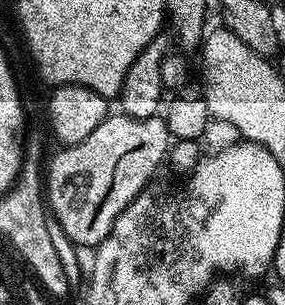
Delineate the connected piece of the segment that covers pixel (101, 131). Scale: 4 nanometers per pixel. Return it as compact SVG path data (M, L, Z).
M107 115L81 143L59 148L44 169L44 193L53 220L74 245L97 247L112 231L112 223L151 184L154 172L167 160L172 136L161 116L136 119Z

